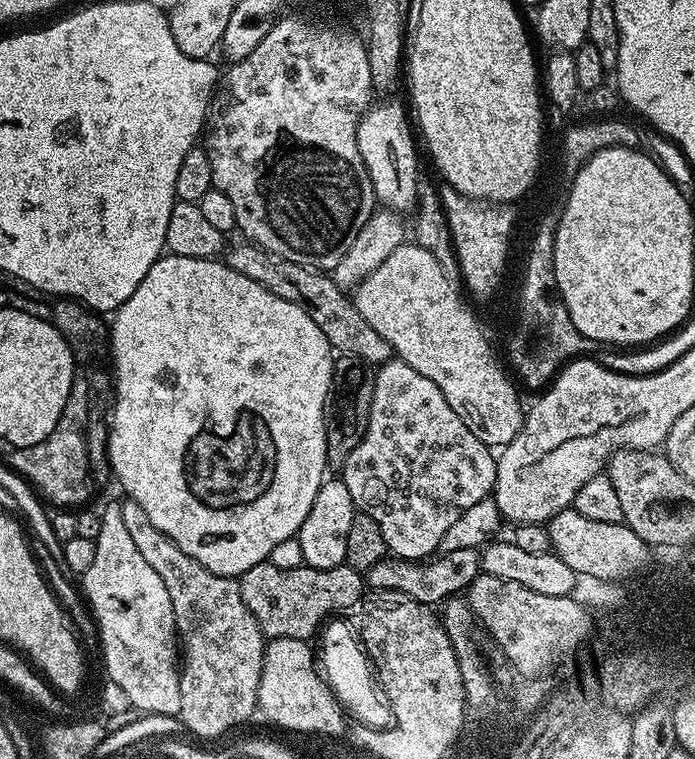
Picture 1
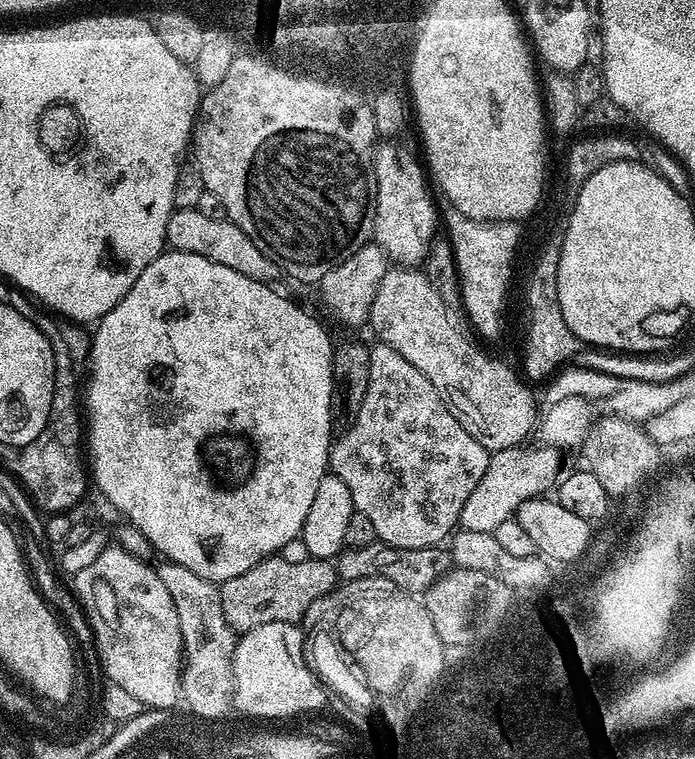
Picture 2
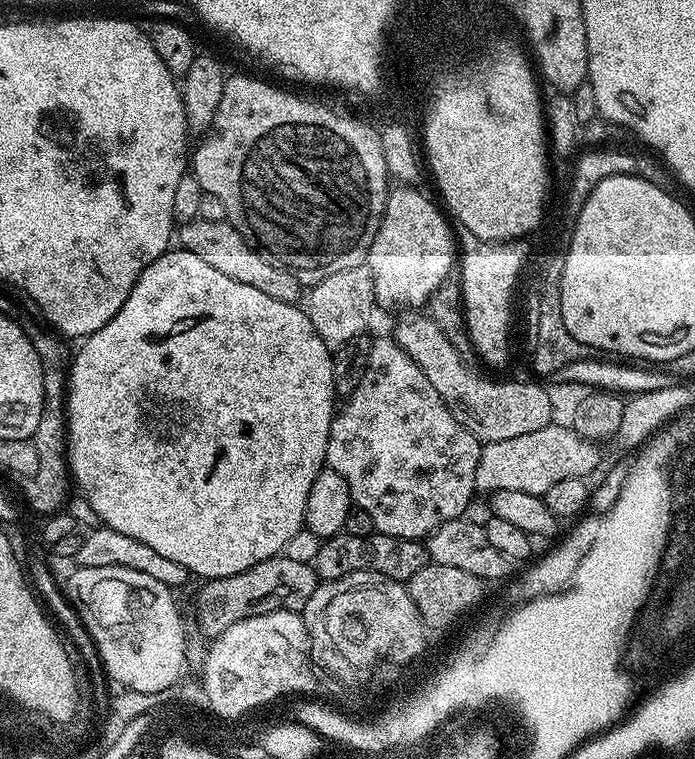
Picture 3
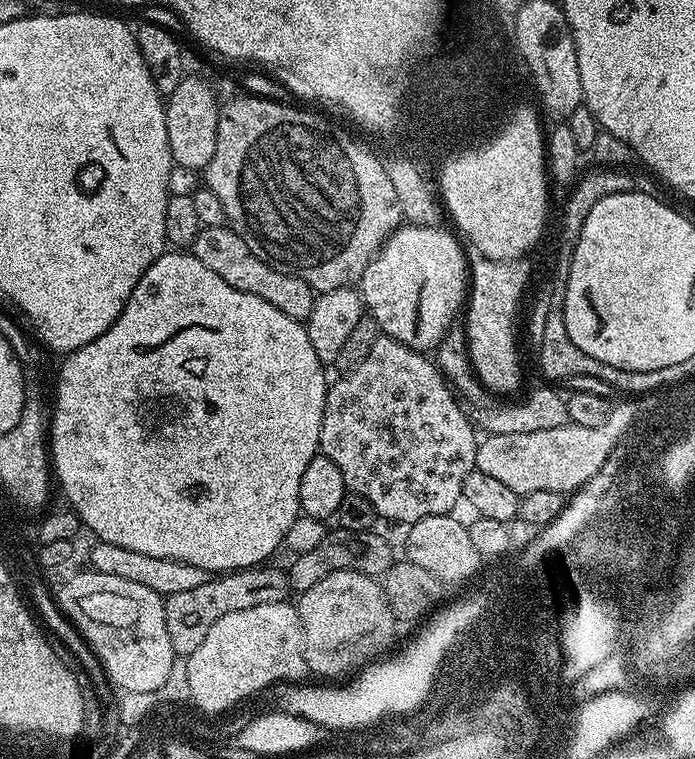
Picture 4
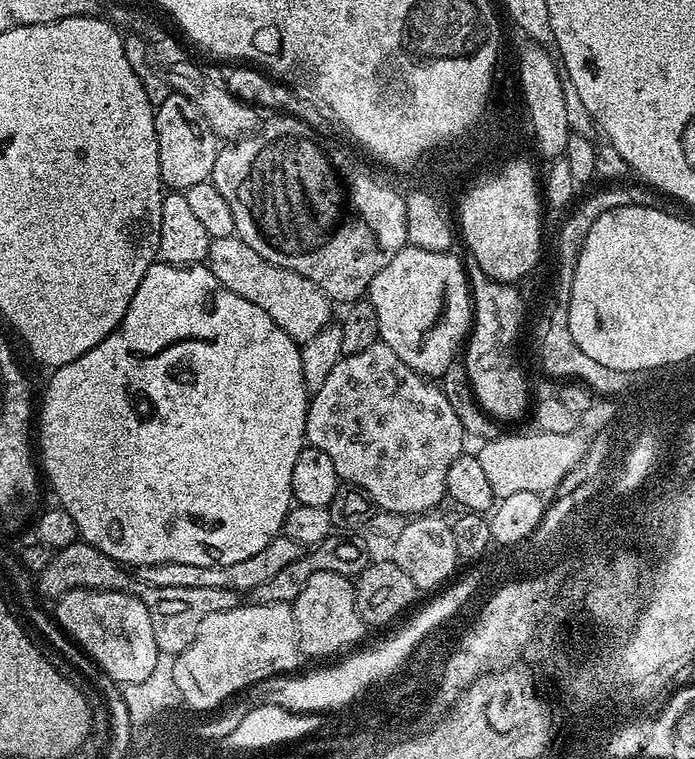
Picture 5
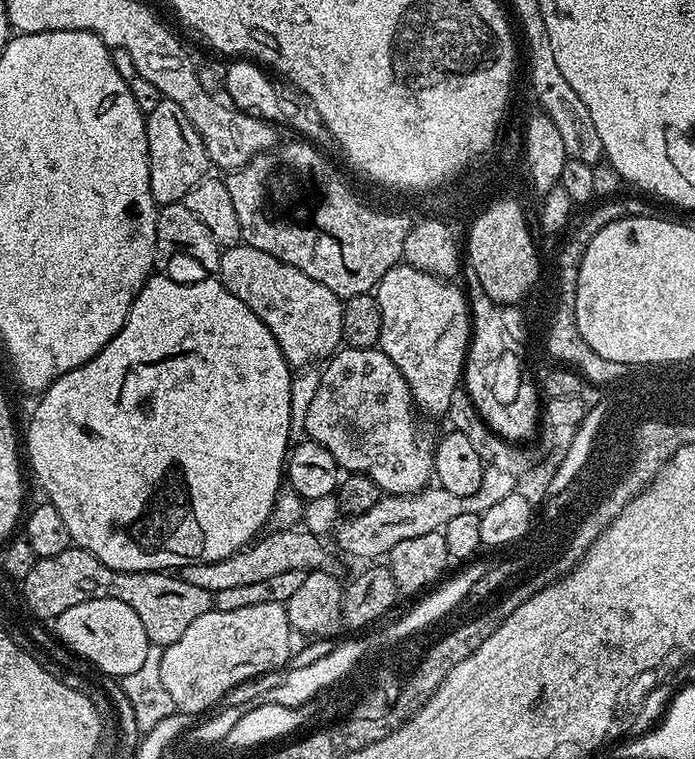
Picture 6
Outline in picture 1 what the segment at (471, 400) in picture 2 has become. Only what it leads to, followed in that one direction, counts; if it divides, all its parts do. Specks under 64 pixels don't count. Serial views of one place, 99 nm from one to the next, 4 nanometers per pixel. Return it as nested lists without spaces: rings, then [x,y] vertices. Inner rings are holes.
[[[405,242],[390,254],[382,266],[378,266],[356,285],[354,303],[358,314],[362,314],[366,323],[378,330],[386,342],[390,342],[393,353],[399,359],[414,366],[418,374],[430,378],[434,386],[442,390],[442,398],[450,402],[454,414],[466,422],[474,438],[489,446],[503,446],[519,434],[524,425],[526,408],[525,405],[520,405],[520,396],[516,393],[515,386],[500,369],[500,364],[496,361],[497,353],[485,348],[485,340],[481,339],[476,323],[473,323],[471,307],[464,306],[464,300],[460,297],[461,289],[452,285],[452,279],[442,266],[438,266],[438,258],[434,258],[430,250],[422,250],[422,246],[414,242]]]

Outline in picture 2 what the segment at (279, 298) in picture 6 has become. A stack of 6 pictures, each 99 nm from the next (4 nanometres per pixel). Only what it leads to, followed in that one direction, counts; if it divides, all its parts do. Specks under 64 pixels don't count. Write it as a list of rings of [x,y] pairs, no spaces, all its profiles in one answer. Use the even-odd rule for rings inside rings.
[[[176,208],[170,222],[166,222],[166,244],[171,251],[186,254],[202,254],[210,258],[210,262],[218,262],[218,266],[230,266],[230,270],[238,270],[238,274],[246,274],[246,278],[254,278],[263,284],[272,284],[281,279],[282,273],[278,265],[271,260],[233,220],[206,218],[197,208]]]

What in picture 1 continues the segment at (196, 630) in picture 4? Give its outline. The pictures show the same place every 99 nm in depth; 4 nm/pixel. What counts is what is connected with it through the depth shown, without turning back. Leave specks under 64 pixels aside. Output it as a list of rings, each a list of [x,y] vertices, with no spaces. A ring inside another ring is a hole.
[[[265,562],[250,566],[250,570],[246,570],[238,579],[246,610],[254,614],[258,626],[268,638],[285,636],[311,641],[316,627],[318,632],[329,618],[355,609],[366,592],[365,577],[346,562],[330,570],[307,566],[294,570],[278,570],[278,566]]]

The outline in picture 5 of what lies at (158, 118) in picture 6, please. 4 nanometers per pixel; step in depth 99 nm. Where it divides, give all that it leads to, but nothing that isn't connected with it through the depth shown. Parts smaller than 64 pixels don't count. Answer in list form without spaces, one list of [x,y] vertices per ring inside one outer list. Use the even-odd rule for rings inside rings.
[[[169,91],[166,102],[155,105],[156,133],[158,134],[158,162],[160,163],[160,180],[165,189],[187,190],[190,186],[198,186],[198,182],[209,179],[214,170],[214,162],[218,158],[220,148],[218,147],[218,137],[214,130],[210,130],[210,122],[202,114],[190,98],[186,98],[181,92]]]

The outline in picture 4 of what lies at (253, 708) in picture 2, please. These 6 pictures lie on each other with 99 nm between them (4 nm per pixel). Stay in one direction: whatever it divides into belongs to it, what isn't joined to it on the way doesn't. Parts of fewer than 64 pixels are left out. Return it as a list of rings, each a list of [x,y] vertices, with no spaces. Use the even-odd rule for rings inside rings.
[[[288,600],[270,602],[266,606],[250,606],[250,610],[238,610],[234,614],[226,614],[218,618],[202,646],[194,650],[194,654],[186,657],[188,664],[189,685],[196,693],[201,713],[224,714],[243,705],[255,692],[263,693],[281,682],[296,682],[305,675],[304,663],[304,631],[300,625],[300,614],[295,603]]]

